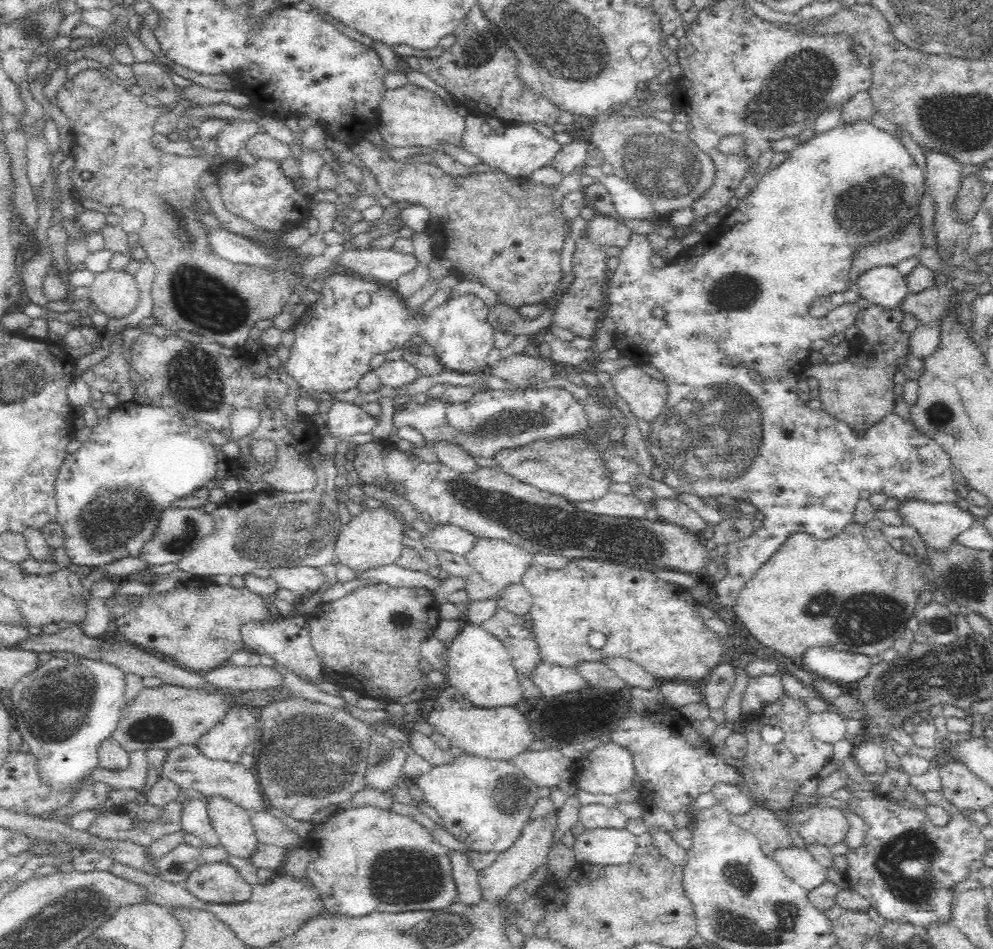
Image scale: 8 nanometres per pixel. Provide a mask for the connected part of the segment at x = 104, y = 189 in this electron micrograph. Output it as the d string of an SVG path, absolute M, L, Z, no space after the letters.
M96 69L84 70L74 76L74 78L67 80L62 88L57 92L54 105L58 107L64 115L66 115L72 128L73 143L70 154L74 156L76 163L74 170L69 173L72 183L74 183L72 191L78 192L82 197L94 197L106 206L120 205L124 207L132 207L144 213L145 221L138 232L138 236L140 237L139 244L146 251L148 259L154 263L155 268L154 280L152 281L150 290L153 300L152 316L161 320L160 325L164 326L166 331L169 333L175 333L182 330L184 332L194 332L194 334L201 334L202 340L208 343L218 343L227 348L242 347L246 340L248 340L248 336L250 336L250 330L256 327L256 322L260 322L261 320L273 320L276 316L282 314L284 306L288 304L288 297L292 294L292 288L294 288L296 284L299 284L301 275L295 270L278 270L274 272L266 267L238 265L220 258L220 256L214 254L212 247L207 243L205 230L203 229L204 226L197 219L196 212L199 209L197 208L197 200L194 193L197 191L199 178L204 172L211 171L211 166L214 164L214 158L218 158L218 156L220 156L220 149L218 149L218 136L220 136L220 131L217 135L211 137L210 140L204 142L198 156L177 156L176 154L164 153L160 149L156 148L151 141L151 138L155 134L152 128L157 122L157 119L165 112L164 106L157 104L155 107L152 107L146 104L141 97L133 96L127 90L124 83L123 86L122 84L116 84L116 82L113 82L102 74L102 72Z

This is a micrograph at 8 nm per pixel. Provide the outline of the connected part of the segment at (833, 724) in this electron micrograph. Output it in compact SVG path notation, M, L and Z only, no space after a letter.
M838 711L811 713L809 716L809 727L818 740L833 743L838 742L838 740L844 740L848 736L846 720L847 718Z

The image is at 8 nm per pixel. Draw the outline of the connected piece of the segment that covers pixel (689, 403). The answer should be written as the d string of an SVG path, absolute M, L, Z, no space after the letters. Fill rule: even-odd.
M858 122L852 126L842 126L826 132L826 134L813 135L810 140L796 144L789 152L784 162L777 168L762 176L757 186L746 196L739 200L738 206L721 218L712 230L714 238L713 246L704 246L702 241L685 247L674 259L663 268L655 268L650 265L649 258L656 253L650 240L638 233L633 233L626 246L622 247L618 254L618 266L614 272L609 272L604 287L605 297L604 312L614 319L616 325L614 333L615 348L620 356L632 358L636 364L652 364L660 374L664 374L663 384L666 385L663 409L650 421L650 434L648 434L648 454L656 468L662 468L662 482L672 488L676 494L690 494L696 498L720 498L720 496L732 496L736 501L752 504L764 516L763 526L754 530L752 536L743 538L742 541L732 542L726 546L725 566L728 574L713 586L714 599L719 599L719 604L724 608L732 608L738 599L739 593L748 583L748 580L756 574L770 557L772 557L788 538L806 533L818 541L828 541L840 537L845 529L855 522L856 508L860 500L860 492L868 490L880 492L896 498L901 502L905 500L918 500L932 504L954 503L960 498L968 498L970 491L968 484L959 483L952 471L950 455L944 447L930 437L928 433L922 433L918 427L910 421L906 421L896 413L888 414L878 424L857 438L855 432L844 422L834 418L823 408L814 409L808 402L800 400L798 394L798 379L803 367L809 363L810 343L814 340L826 340L830 336L844 333L846 328L855 325L858 314L861 311L858 305L848 306L848 316L826 316L818 319L811 317L809 308L812 302L816 302L830 294L842 292L849 285L849 268L851 256L858 243L877 241L880 237L889 237L906 219L918 213L918 204L922 194L927 191L925 183L925 171L920 168L913 156L908 153L900 139L894 135L875 127L870 122ZM652 308L662 308L664 316L654 318Z

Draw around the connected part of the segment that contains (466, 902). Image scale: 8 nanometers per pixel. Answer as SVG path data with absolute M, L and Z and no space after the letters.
M470 848L469 854L459 851L450 852L450 862L452 862L452 874L458 889L458 903L464 906L480 906L488 900L482 895L482 887L478 882L478 873L471 866L473 853L478 853Z

